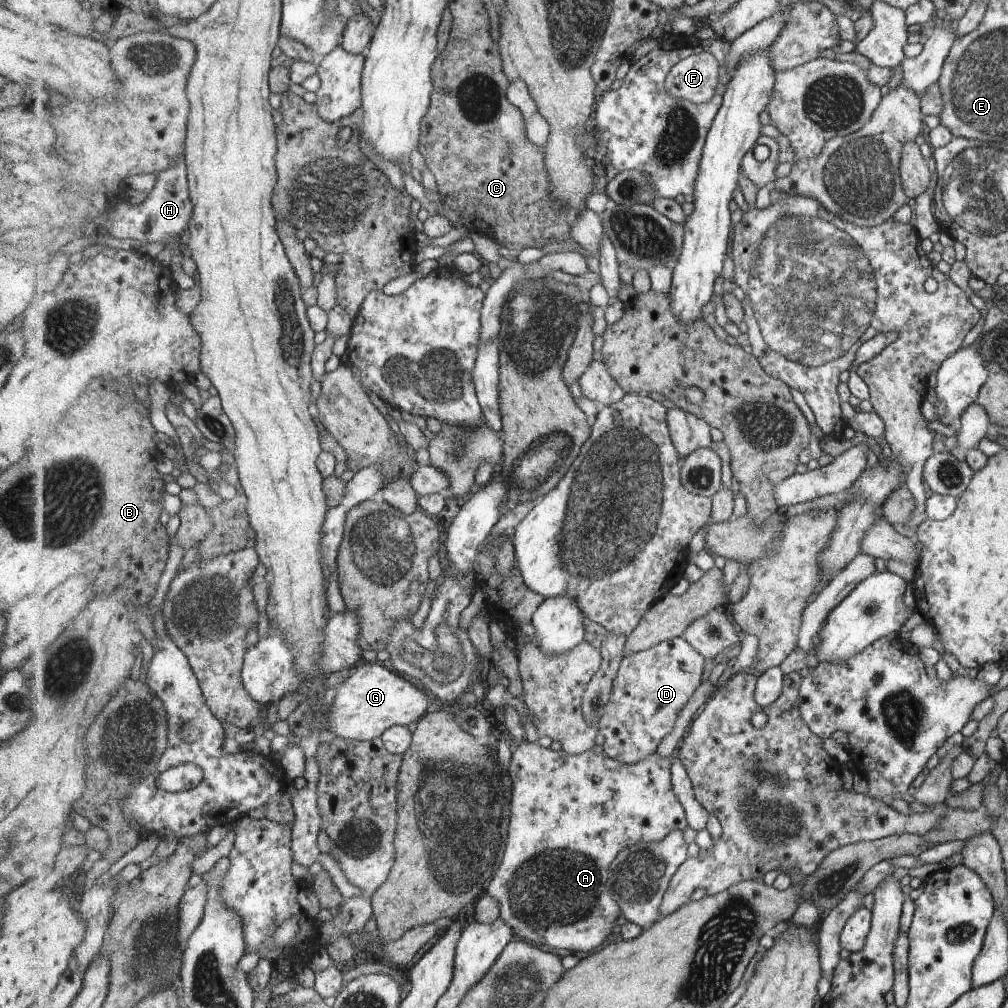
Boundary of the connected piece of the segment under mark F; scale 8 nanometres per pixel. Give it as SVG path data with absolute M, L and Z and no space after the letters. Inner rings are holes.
M712 53L682 58L666 80L667 92L697 104L708 103L719 92L719 62Z

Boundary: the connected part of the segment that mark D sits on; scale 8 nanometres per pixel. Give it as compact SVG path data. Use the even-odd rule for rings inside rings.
M683 637L626 656L614 677L611 698L600 722L599 732L604 737L603 754L626 765L636 765L653 756L659 744L673 732L681 710L689 704L693 694L701 686L705 657Z

